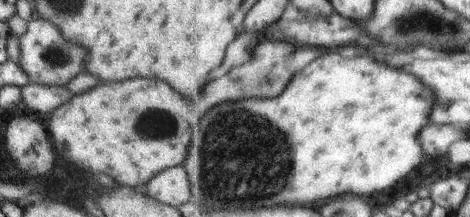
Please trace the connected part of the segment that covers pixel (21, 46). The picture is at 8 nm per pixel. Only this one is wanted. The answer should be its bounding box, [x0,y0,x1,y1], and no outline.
[18,19,84,86]

